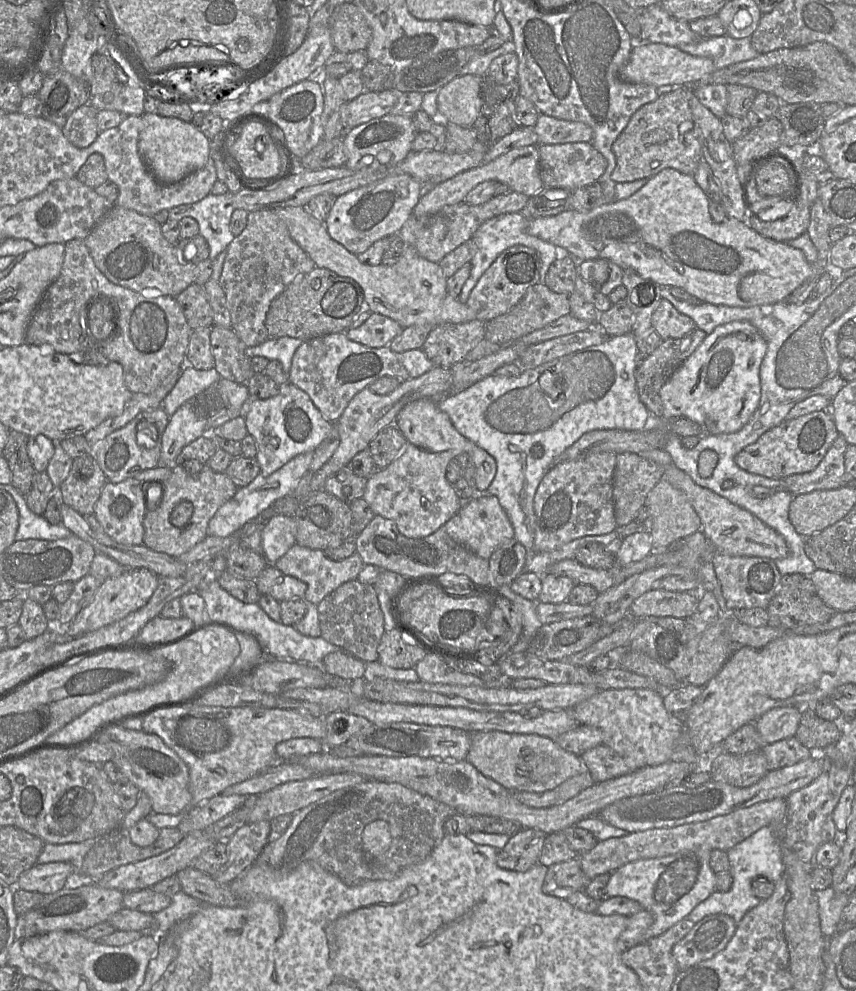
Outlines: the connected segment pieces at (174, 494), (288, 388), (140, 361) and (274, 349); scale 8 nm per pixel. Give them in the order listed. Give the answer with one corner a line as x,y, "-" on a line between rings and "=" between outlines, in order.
174,464
170,468
169,478
164,483
157,483
161,484
161,496
153,499
153,489
147,493
143,544
178,558
207,536
210,519
235,495
238,487
225,472
215,472
207,464
=
291,383
279,385
279,393
269,399
250,399
244,411
246,429
256,444
260,474
269,476
292,458
314,451
329,435
333,423
321,415
307,393
=
73,239
64,244
64,259
59,277
45,290
36,309
34,310
25,332
25,343
31,346
38,346
41,349
53,350
65,355
84,355
88,350
97,350
107,360
119,363
123,368
124,381
127,388
132,394
148,394
154,391
162,381
176,369
181,369
186,364
186,352
189,344
191,328
183,314
182,308
176,301
175,297
156,294
143,296
139,292
114,284
106,278
95,266
94,261
89,253
84,240
=
292,337
267,339
257,346
247,348
247,351
251,357
261,356
269,361
279,361
285,373
288,374
291,368
293,355
302,343
303,340

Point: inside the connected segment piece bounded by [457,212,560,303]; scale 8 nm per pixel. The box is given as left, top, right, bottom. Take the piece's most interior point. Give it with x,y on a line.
495,235

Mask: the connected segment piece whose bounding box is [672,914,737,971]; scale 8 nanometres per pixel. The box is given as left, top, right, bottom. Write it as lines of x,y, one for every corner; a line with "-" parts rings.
712,914
697,921
672,949
679,971
710,959
722,951
733,937
736,926
733,918
725,914

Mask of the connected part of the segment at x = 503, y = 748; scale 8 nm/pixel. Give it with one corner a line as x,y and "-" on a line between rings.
501,731
473,732
467,761
481,774
510,792
544,792
556,789
569,778
587,771
580,757
561,748
554,740

